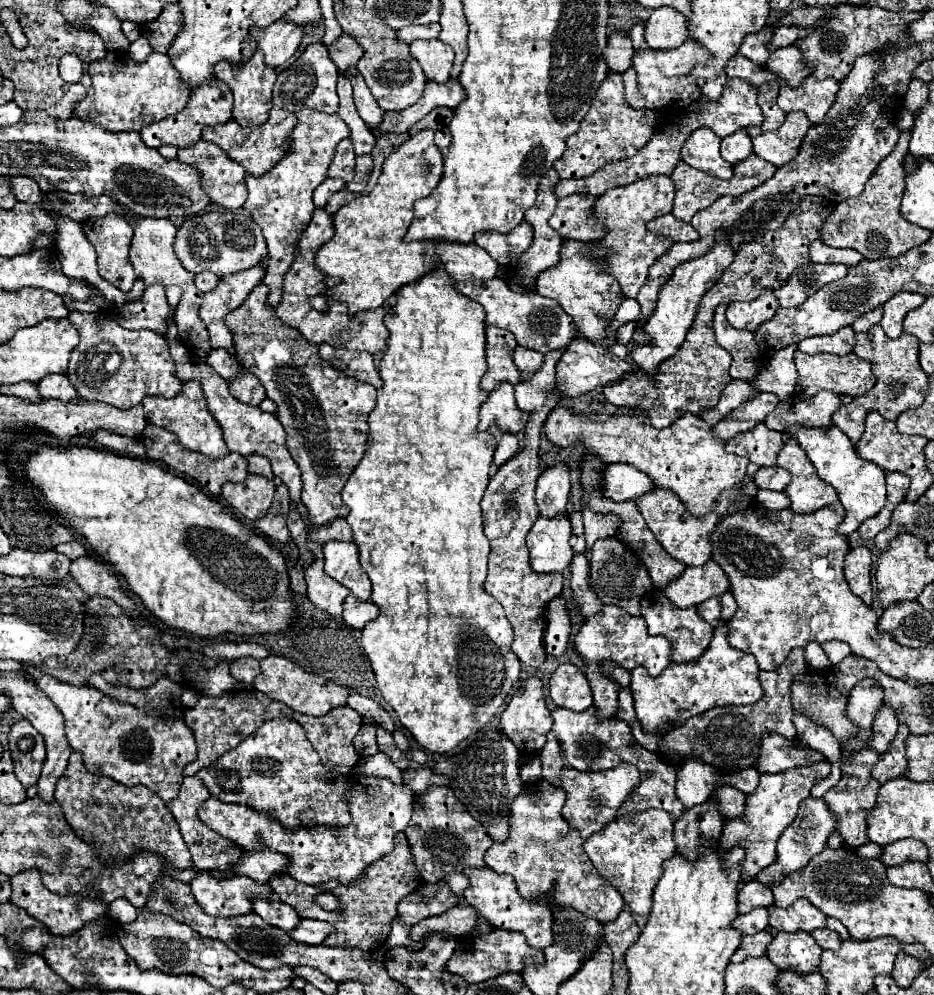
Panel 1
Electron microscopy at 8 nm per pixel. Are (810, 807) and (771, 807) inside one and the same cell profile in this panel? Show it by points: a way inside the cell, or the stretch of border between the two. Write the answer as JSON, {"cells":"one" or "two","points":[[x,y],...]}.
{"cells":"two","points":[[748,882],[763,868],[770,866],[776,860],[777,840],[787,829],[787,826],[797,817],[799,804],[810,795]]}

